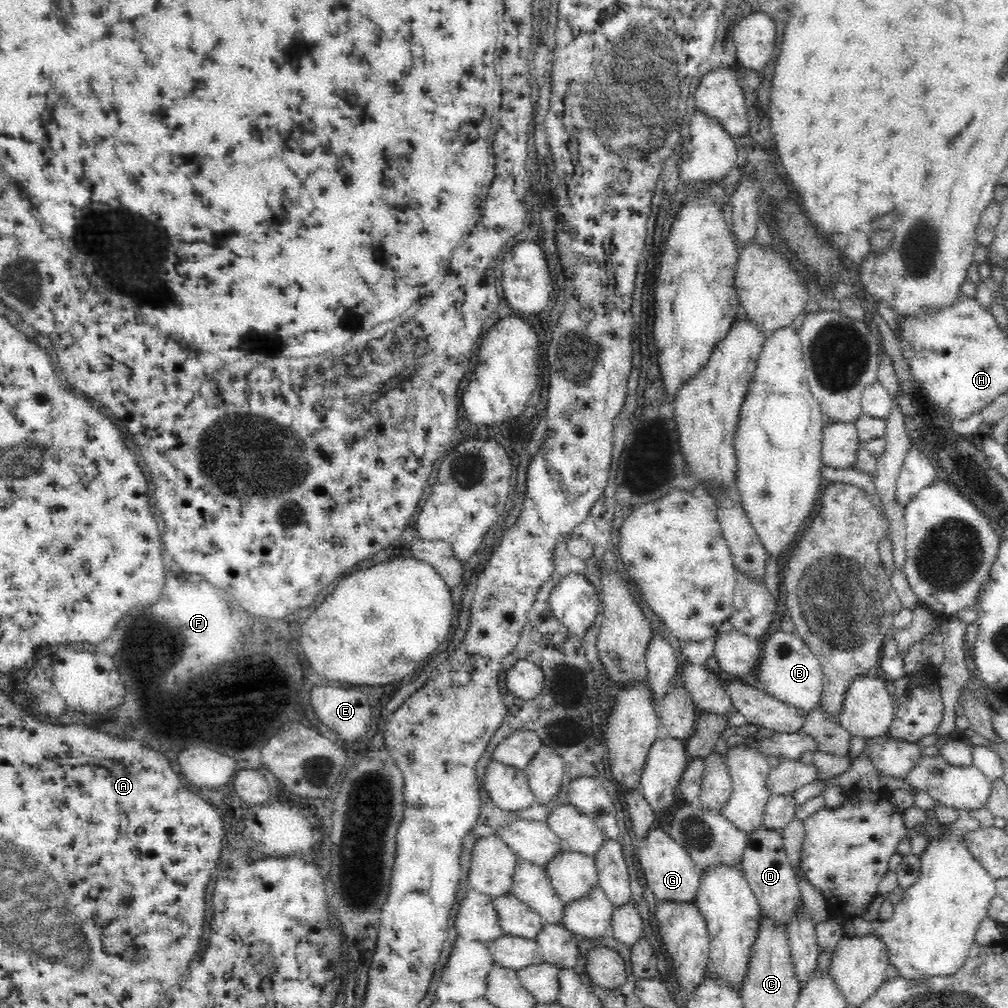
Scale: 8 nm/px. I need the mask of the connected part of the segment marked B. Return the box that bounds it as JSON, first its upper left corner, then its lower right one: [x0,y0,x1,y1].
[756,630,824,716]

